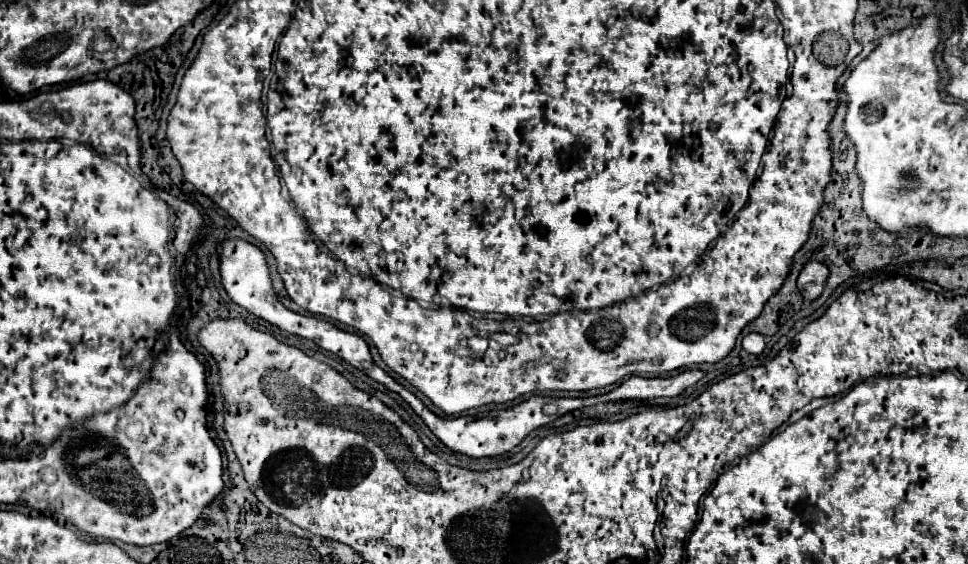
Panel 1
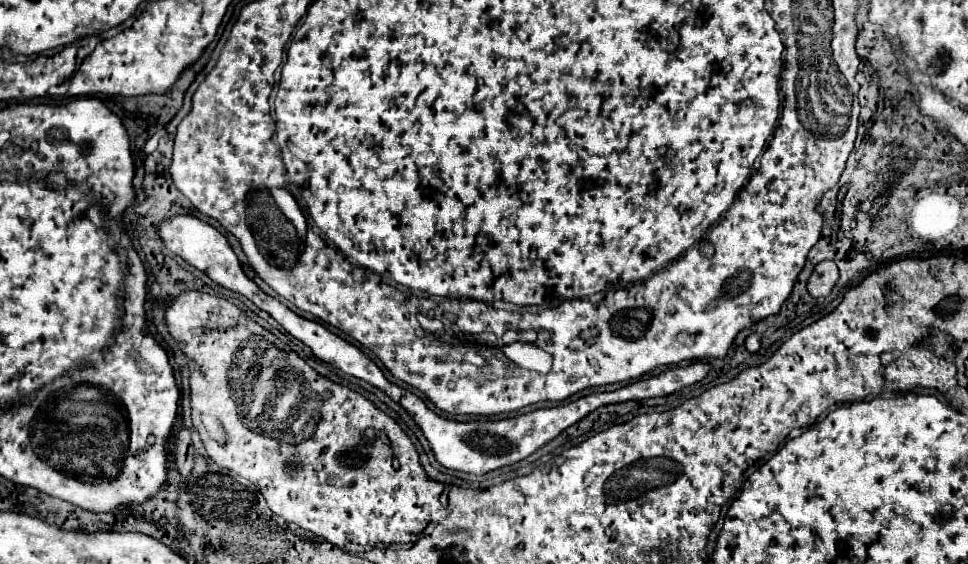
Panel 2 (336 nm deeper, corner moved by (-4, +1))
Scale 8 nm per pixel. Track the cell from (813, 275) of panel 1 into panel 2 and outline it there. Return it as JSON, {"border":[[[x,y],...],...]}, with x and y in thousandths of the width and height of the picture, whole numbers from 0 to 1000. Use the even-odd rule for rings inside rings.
{"border":[[[851,461],[847,468],[843,468],[837,496],[835,496],[835,518],[841,528],[847,525],[855,525],[857,514],[862,511],[862,504],[866,500],[866,475],[860,461]]]}

